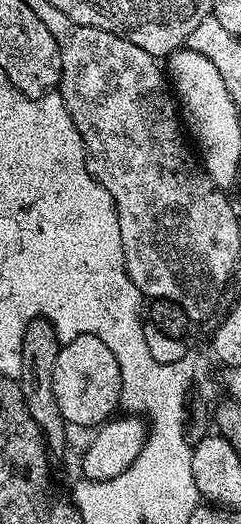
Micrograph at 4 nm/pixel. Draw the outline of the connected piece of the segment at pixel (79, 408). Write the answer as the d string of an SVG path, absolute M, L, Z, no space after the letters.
M81 334L60 347L57 362L53 362L53 398L57 398L57 410L61 410L68 425L94 429L106 424L116 415L120 394L121 370L117 358L113 358L101 338Z

